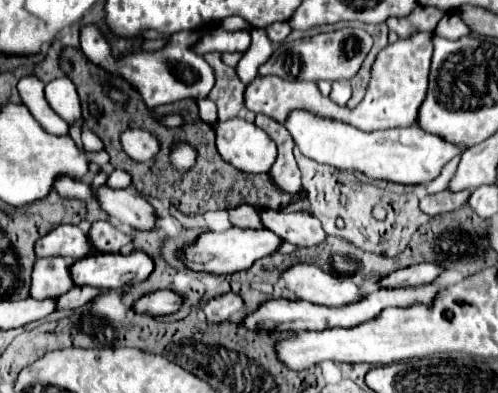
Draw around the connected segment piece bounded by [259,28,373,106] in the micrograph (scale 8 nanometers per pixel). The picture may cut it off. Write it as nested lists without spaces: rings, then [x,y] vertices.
[[[339,28],[335,32],[325,32],[325,34],[295,40],[295,42],[283,42],[277,48],[277,52],[269,58],[269,62],[265,62],[259,68],[259,76],[275,74],[275,76],[281,76],[283,80],[313,80],[313,82],[329,80],[333,82],[329,98],[335,104],[345,106],[347,100],[351,98],[351,86],[347,80],[357,74],[361,62],[371,50],[371,44],[373,40],[363,28]]]

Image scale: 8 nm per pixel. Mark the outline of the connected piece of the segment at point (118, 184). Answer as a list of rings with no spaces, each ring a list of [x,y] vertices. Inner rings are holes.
[[[115,168],[115,170],[109,174],[107,184],[109,184],[111,188],[127,188],[127,186],[131,184],[131,176],[129,176],[125,170]]]

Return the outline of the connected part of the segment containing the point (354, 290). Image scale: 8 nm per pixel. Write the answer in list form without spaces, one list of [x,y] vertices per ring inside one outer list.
[[[295,264],[281,276],[283,284],[297,294],[299,300],[325,306],[345,306],[361,302],[367,292],[355,286],[351,280],[331,276],[313,264]]]

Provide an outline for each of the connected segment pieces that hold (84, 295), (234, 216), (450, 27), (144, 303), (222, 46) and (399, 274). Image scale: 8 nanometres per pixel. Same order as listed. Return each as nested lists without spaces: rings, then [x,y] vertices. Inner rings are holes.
[[[73,286],[67,294],[61,294],[57,296],[57,310],[63,310],[63,308],[79,308],[83,306],[85,302],[91,302],[101,290],[99,288],[81,288],[81,286]]]
[[[247,204],[229,210],[229,220],[231,220],[233,226],[239,226],[239,228],[253,228],[253,230],[263,228],[259,212],[253,206],[247,206]]]
[[[451,12],[451,14],[445,14],[441,20],[439,20],[439,24],[435,26],[435,30],[433,30],[437,36],[443,36],[443,38],[459,38],[459,36],[467,36],[471,30],[467,28],[467,24],[455,14],[455,12]]]
[[[157,290],[151,294],[141,296],[135,304],[133,310],[137,314],[151,314],[151,316],[165,316],[171,312],[177,312],[181,306],[181,298],[171,292],[171,290]]]
[[[213,28],[207,34],[203,34],[203,38],[193,46],[193,52],[205,54],[211,50],[219,50],[219,52],[245,52],[251,44],[251,36],[249,30],[223,30],[223,28]]]
[[[417,264],[409,266],[403,270],[391,272],[391,276],[385,276],[377,282],[379,288],[415,288],[415,286],[425,286],[429,284],[441,268],[437,264]]]

